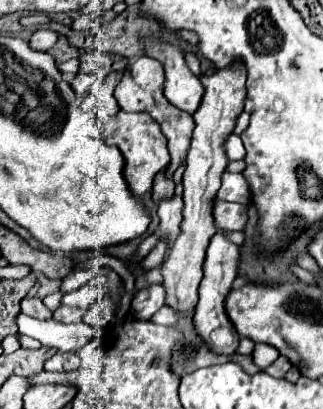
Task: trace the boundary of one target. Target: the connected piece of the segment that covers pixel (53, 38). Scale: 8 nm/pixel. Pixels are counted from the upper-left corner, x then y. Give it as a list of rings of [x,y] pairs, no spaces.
[[[36,30],[30,38],[30,46],[36,46],[36,50],[50,50],[58,42],[58,32],[54,30]]]

